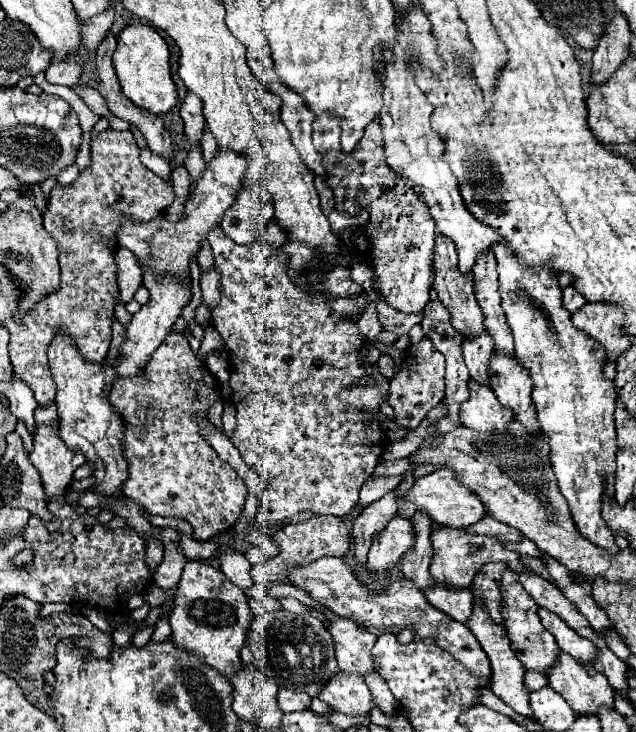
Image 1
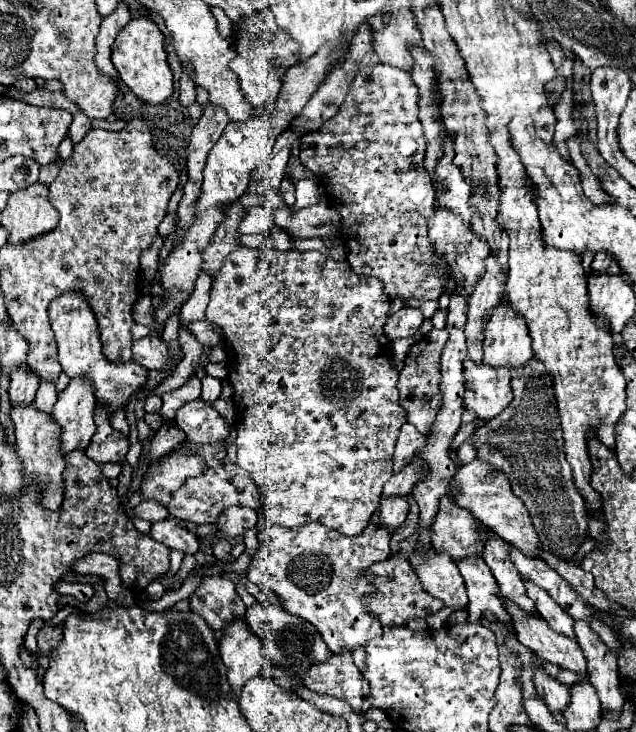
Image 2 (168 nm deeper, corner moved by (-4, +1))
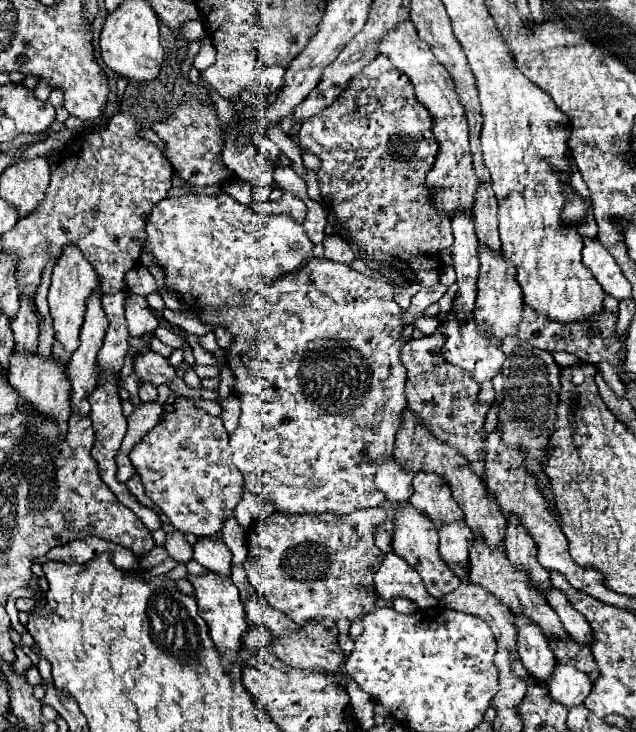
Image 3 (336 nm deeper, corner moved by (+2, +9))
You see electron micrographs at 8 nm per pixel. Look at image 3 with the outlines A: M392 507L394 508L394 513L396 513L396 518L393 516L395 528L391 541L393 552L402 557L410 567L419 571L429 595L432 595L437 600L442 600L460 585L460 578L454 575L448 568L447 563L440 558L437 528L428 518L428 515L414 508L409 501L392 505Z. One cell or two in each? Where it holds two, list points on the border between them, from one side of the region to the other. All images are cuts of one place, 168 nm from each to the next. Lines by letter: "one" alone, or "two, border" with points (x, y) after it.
A: one

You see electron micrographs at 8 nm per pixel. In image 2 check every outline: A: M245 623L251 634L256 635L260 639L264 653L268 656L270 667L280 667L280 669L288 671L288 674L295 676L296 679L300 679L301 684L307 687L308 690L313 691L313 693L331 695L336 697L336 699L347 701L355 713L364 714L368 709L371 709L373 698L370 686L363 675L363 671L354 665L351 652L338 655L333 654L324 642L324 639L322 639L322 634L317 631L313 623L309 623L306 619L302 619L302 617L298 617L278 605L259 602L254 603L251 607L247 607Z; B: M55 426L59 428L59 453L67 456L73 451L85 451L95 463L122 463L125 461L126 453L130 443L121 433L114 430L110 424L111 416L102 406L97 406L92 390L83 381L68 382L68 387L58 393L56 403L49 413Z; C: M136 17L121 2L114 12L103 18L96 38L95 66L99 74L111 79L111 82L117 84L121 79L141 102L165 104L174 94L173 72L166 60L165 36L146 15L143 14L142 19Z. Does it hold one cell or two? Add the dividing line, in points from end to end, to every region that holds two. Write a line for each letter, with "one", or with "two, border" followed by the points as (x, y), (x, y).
A: two, border (332, 653), (328, 659), (313, 665), (300, 679)
B: two, border (96, 405), (93, 411), (96, 429), (85, 450)
C: two, border (132, 16), (117, 33), (115, 40), (111, 44), (110, 60), (120, 78)

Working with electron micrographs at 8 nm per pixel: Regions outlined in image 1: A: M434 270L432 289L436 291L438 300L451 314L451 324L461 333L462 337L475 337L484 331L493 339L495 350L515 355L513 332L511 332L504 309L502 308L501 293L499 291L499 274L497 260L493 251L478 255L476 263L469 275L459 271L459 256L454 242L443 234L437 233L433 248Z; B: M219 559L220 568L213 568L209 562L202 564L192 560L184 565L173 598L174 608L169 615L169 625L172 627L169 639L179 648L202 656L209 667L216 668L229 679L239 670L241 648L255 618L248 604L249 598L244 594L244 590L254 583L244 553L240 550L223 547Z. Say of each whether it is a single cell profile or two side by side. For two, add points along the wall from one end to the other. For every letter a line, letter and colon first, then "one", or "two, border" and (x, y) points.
A: two, border (471, 272), (474, 280), (474, 298), (481, 309), (483, 328), (485, 330)
B: two, border (219, 568), (231, 581), (243, 591)

